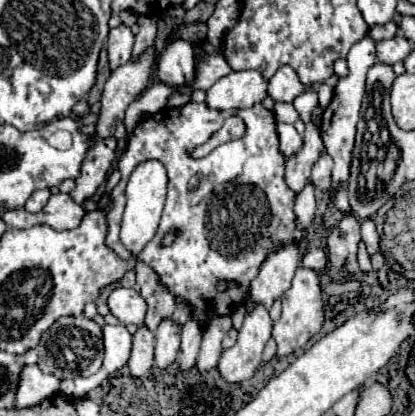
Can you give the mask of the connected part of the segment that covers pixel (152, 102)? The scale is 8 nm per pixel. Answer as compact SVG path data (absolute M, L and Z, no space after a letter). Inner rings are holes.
M153 84L145 90L145 94L141 94L141 98L137 98L137 102L131 102L129 108L127 108L127 114L125 114L125 128L127 128L127 134L131 134L139 122L139 116L149 112L149 114L155 114L159 110L165 108L167 104L167 98L175 92L187 92L189 88L171 88L171 86L165 86L165 84Z

